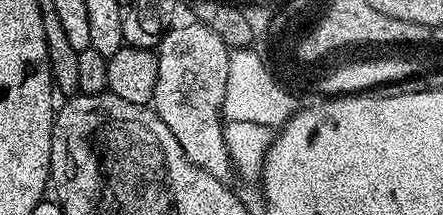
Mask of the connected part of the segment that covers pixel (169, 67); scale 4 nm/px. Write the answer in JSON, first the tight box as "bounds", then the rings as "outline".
{"bounds":[151,19,231,179],"outline":[[[196,19],[190,22],[190,25],[174,24],[155,50],[161,75],[155,83],[151,105],[159,119],[171,127],[171,135],[179,139],[179,147],[183,147],[187,159],[203,171],[225,179],[231,173],[231,162],[225,142],[222,105],[231,49],[210,27]]]}

